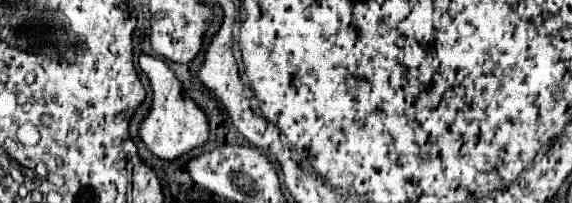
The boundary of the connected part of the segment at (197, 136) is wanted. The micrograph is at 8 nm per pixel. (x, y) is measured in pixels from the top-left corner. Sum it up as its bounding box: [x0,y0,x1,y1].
[139,55,209,159]

